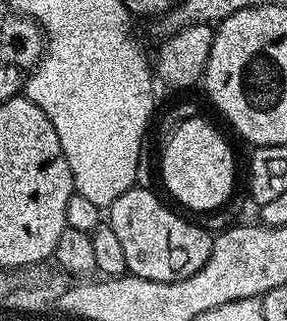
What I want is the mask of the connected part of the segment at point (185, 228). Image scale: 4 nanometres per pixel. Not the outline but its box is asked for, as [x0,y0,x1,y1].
[107,186,212,283]

